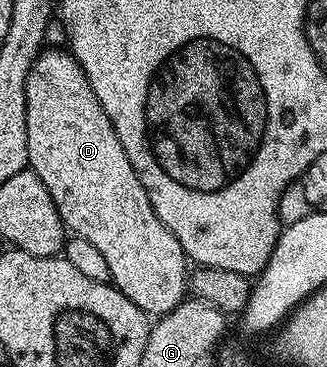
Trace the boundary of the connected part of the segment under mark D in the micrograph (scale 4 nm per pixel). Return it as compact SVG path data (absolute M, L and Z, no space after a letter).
M49 49L39 53L38 58L32 63L32 71L28 71L26 80L26 134L28 135L29 168L33 169L34 174L40 179L40 183L44 183L44 187L48 187L48 195L52 195L52 203L58 209L60 219L67 230L73 236L88 239L88 243L92 243L92 247L96 247L96 251L100 251L100 255L104 255L104 259L108 259L110 281L114 288L120 290L128 299L132 299L132 303L136 303L136 307L140 307L151 318L157 319L161 315L173 311L187 296L188 268L186 269L186 265L188 266L188 258L180 247L176 235L172 235L172 231L168 231L168 227L164 227L164 223L160 223L128 155L124 155L124 147L120 143L108 115L104 115L104 107L100 107L100 99L96 99L96 91L92 91L92 83L88 83L88 75L84 75L84 67L80 67L80 63L73 53L69 51L61 53L58 49Z

